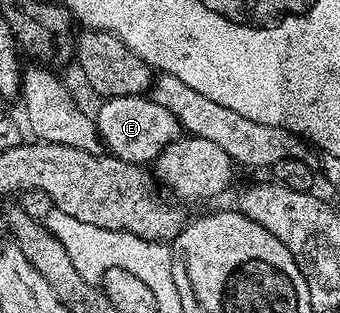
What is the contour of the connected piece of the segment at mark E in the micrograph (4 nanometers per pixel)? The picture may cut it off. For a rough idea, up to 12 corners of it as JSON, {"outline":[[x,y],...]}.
{"outline":[[145,95],[105,99],[97,134],[116,159],[152,164],[182,134]]}

